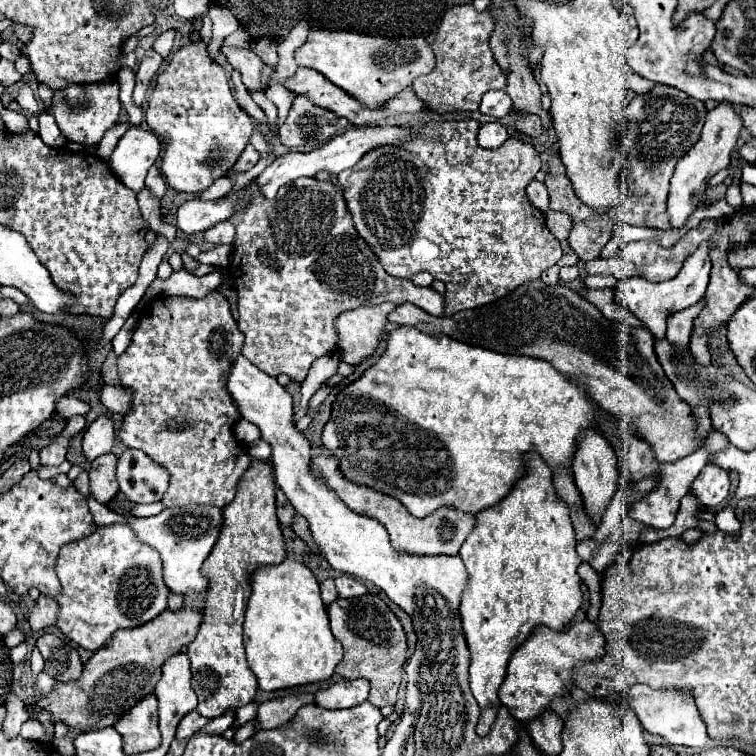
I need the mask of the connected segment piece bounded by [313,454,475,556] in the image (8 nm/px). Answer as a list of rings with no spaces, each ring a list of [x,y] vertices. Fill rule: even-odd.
[[[329,454],[315,456],[313,468],[317,468],[317,472],[321,472],[325,476],[325,482],[337,492],[337,496],[355,514],[369,516],[369,518],[375,518],[377,522],[381,522],[387,528],[389,538],[391,538],[391,546],[397,552],[415,554],[415,556],[433,556],[433,554],[455,556],[475,524],[473,514],[467,514],[467,512],[457,510],[457,508],[447,508],[447,506],[435,510],[433,514],[429,514],[425,518],[415,518],[399,500],[391,500],[389,496],[381,496],[379,492],[373,492],[371,488],[357,488],[355,484],[349,484],[349,480],[341,480],[341,472],[337,472],[335,456],[329,456]]]

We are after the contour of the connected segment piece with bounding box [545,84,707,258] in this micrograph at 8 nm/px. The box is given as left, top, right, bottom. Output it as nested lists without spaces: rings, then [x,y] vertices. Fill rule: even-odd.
[[[655,84],[653,90],[637,94],[627,104],[625,114],[627,116],[625,116],[621,148],[627,156],[627,170],[623,176],[627,194],[619,206],[605,212],[597,212],[595,208],[583,204],[581,198],[575,194],[571,180],[565,174],[565,166],[559,154],[551,154],[547,162],[549,172],[545,176],[545,186],[549,190],[549,208],[571,216],[573,228],[569,234],[569,246],[579,258],[597,258],[603,246],[609,242],[611,234],[625,224],[665,230],[665,200],[669,192],[669,178],[673,176],[677,162],[699,140],[707,110],[701,100],[693,100],[689,94],[677,88]]]

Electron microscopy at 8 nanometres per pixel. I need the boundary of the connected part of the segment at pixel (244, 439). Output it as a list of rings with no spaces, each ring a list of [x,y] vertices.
[[[242,419],[235,424],[235,436],[241,444],[251,444],[260,437],[260,432],[255,424],[249,424],[247,420]]]

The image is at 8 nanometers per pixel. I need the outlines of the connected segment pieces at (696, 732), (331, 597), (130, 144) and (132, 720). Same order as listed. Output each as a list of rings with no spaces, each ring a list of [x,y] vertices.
[[[635,684],[633,688],[625,690],[625,698],[621,700],[621,704],[635,710],[641,726],[647,732],[665,738],[669,744],[681,744],[681,746],[693,746],[693,748],[705,748],[711,744],[707,724],[703,722],[695,704],[695,696],[689,688],[655,690],[645,684]]]
[[[325,580],[325,582],[321,584],[321,598],[323,598],[323,604],[325,604],[325,606],[329,606],[331,602],[335,602],[335,600],[339,598],[333,580]]]
[[[131,126],[117,142],[109,166],[113,174],[133,192],[141,192],[145,188],[147,170],[153,166],[157,156],[161,154],[159,138],[153,132]]]
[[[155,694],[145,696],[137,706],[133,706],[115,728],[125,736],[125,754],[155,750],[161,744]]]

